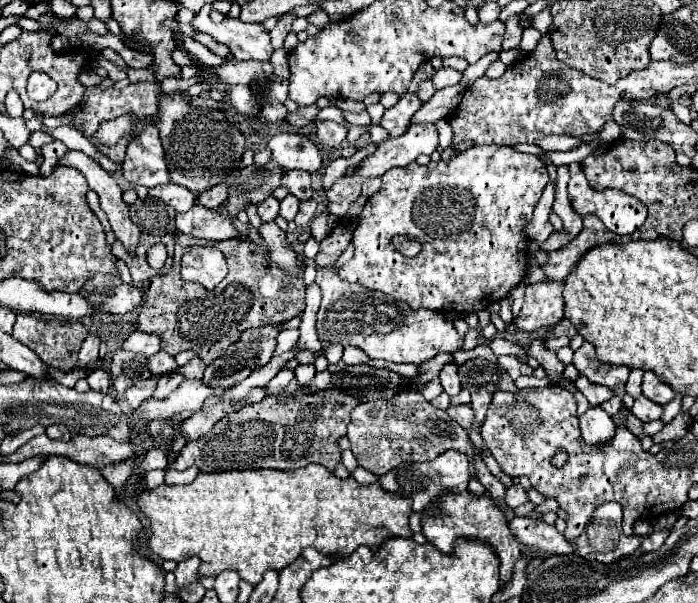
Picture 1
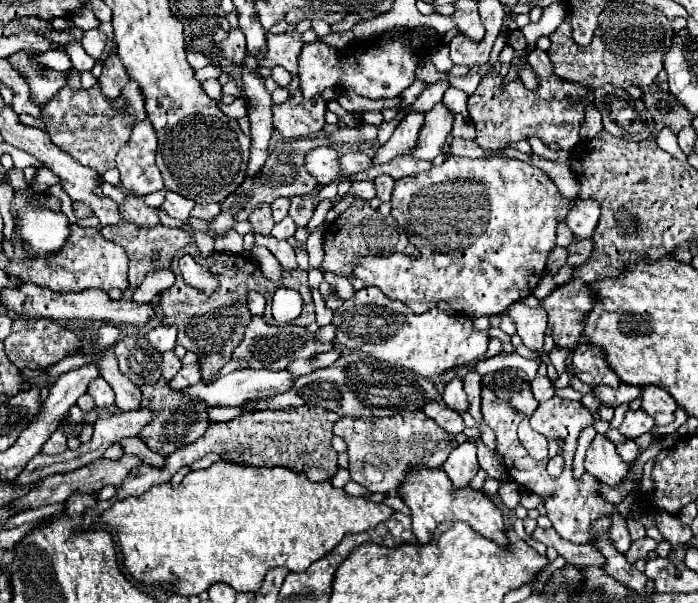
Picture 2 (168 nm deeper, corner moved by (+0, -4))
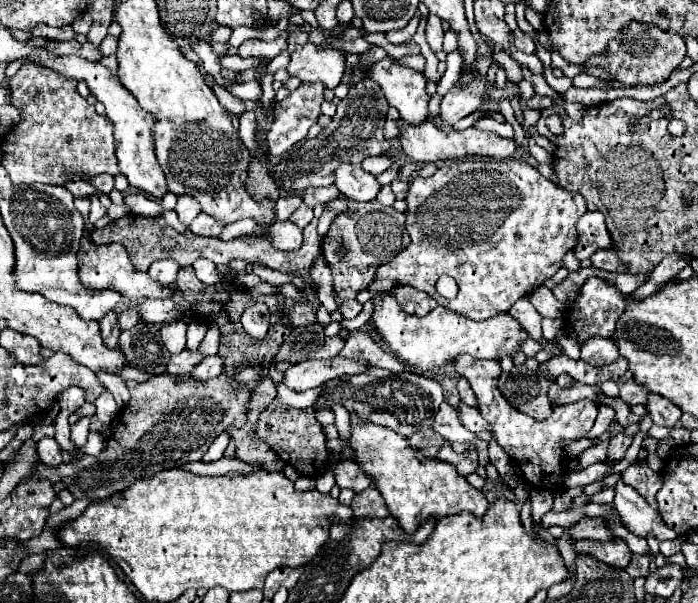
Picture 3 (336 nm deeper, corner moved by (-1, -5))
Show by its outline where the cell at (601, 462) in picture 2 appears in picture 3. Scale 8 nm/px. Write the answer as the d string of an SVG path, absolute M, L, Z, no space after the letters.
M621 479L615 485L615 501L613 507L621 515L623 525L637 537L647 539L653 535L659 541L677 539L677 533L665 525L665 521L659 517L659 513L629 485L625 485Z

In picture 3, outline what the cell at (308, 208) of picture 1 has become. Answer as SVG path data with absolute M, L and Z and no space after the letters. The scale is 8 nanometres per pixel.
M301 205L301 207L289 217L289 221L293 221L295 225L299 225L301 229L303 229L305 225L309 225L311 219L313 219L313 209L307 207L307 205Z

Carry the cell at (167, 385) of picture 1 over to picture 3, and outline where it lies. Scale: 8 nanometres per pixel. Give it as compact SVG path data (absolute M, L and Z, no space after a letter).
M213 355L213 357L207 357L203 359L195 369L193 369L193 377L195 379L201 379L201 381L207 381L211 377L219 377L223 373L223 357L221 355Z

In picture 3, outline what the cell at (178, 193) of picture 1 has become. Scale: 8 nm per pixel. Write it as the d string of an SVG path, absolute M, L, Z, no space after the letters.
M181 195L179 201L177 201L175 211L177 211L181 223L191 225L191 221L201 213L201 205L199 205L193 197L189 197L189 195Z

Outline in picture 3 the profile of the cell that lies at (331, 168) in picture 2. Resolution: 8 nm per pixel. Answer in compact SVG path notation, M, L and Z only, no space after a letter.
M341 163L339 169L335 171L335 185L337 189L355 201L371 201L377 197L381 191L379 181L361 169L361 165L351 165L351 163Z

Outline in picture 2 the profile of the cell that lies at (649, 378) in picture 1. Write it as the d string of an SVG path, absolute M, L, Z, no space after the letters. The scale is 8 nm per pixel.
M650 384L642 392L642 408L656 420L658 426L664 426L674 420L676 400L672 400L672 396L662 388Z

